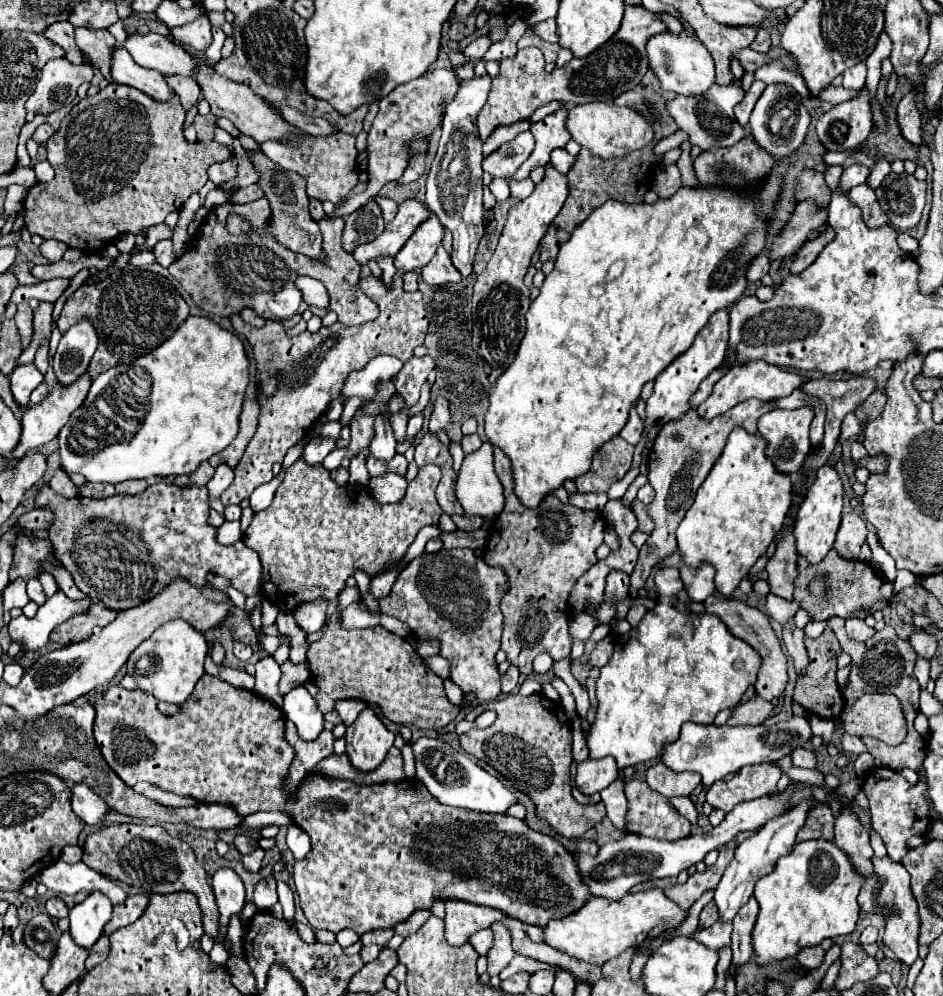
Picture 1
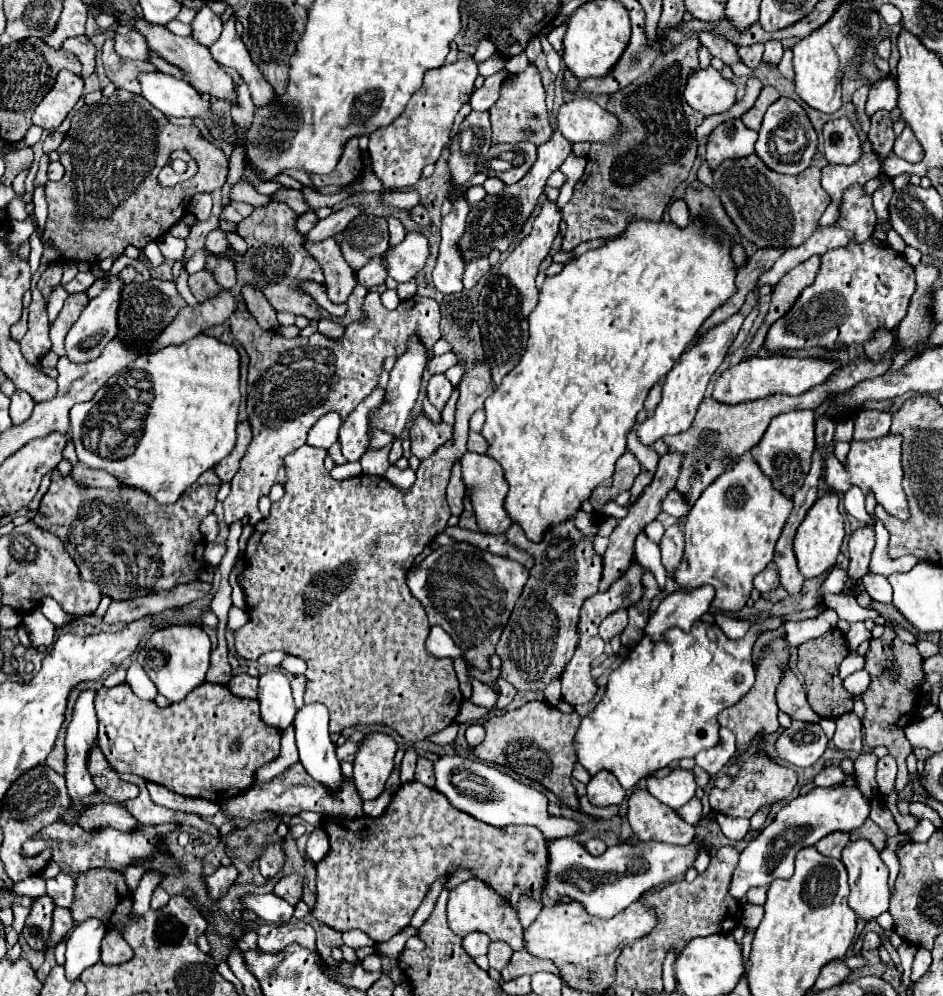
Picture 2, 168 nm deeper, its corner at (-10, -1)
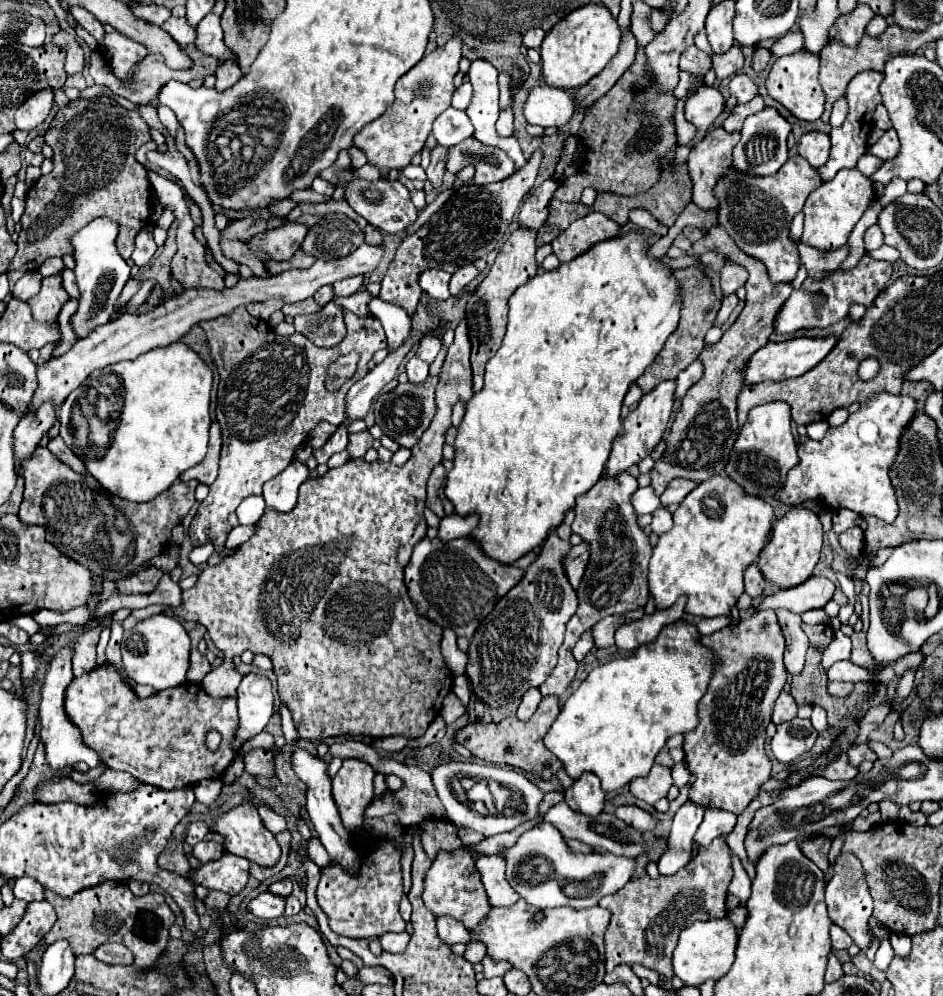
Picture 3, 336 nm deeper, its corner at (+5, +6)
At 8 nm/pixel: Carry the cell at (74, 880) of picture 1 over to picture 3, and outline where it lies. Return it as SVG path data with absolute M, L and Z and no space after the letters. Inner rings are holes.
M21 877L13 883L13 893L15 893L15 899L21 899L21 901L41 901L43 899L43 887L31 879L31 877Z

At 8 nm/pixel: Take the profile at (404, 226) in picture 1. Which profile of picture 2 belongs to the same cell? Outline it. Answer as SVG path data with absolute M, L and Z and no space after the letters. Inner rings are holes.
M382 254L376 256L376 258L372 258L364 268L360 268L360 270L356 272L356 276L358 276L358 280L360 280L366 288L384 284L384 280L388 278L388 274L384 272L384 258L382 258Z

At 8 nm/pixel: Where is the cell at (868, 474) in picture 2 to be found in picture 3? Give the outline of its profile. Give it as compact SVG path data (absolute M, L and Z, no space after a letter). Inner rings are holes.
M887 391L875 393L859 411L839 427L829 427L819 441L799 445L799 465L789 471L783 489L775 499L783 505L801 505L805 501L821 501L829 509L851 509L861 517L873 515L885 523L893 523L899 505L889 479L889 469L897 455L897 445L903 429L917 415L917 401L909 395L893 395Z

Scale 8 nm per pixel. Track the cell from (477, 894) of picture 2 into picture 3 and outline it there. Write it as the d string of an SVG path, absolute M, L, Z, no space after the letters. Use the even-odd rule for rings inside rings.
M459 847L455 851L439 851L423 879L423 903L435 915L449 915L461 921L467 929L475 929L489 913L491 905L471 855Z

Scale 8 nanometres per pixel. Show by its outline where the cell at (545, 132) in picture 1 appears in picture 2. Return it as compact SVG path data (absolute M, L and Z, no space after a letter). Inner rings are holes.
M554 130L550 140L544 142L542 146L538 146L538 160L522 180L518 180L512 186L506 186L498 196L486 196L480 204L472 206L472 210L468 214L466 234L460 238L462 256L464 258L482 256L482 254L488 254L492 248L498 248L500 252L504 252L516 240L516 236L520 234L522 224L532 214L534 204L536 204L538 196L542 194L542 188L546 186L548 176L552 172L556 172L560 168L560 164L570 154L572 154L572 142L564 140L564 136L560 136L560 130Z

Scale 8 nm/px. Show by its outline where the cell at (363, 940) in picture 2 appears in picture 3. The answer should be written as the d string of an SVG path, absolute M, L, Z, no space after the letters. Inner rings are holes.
M403 931L401 933L385 933L376 940L379 941L384 951L402 953L406 949L410 938L411 936L406 931Z

